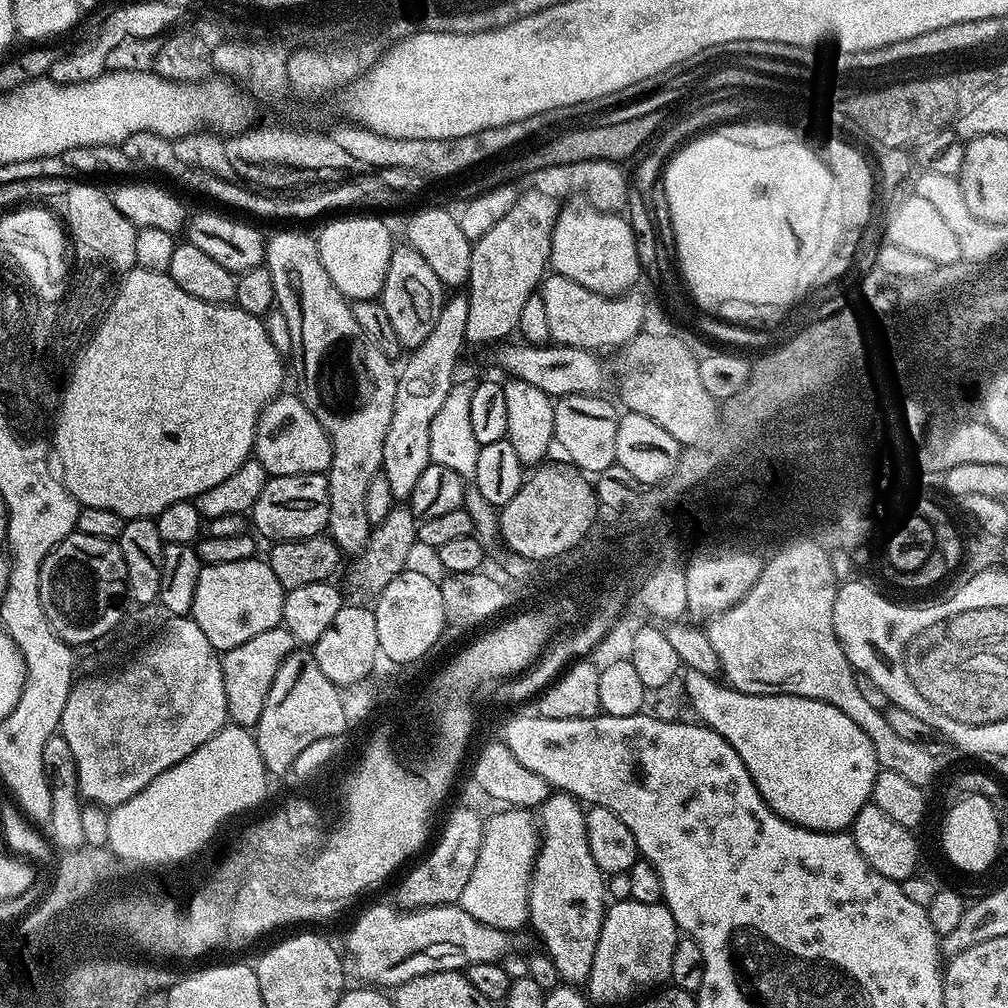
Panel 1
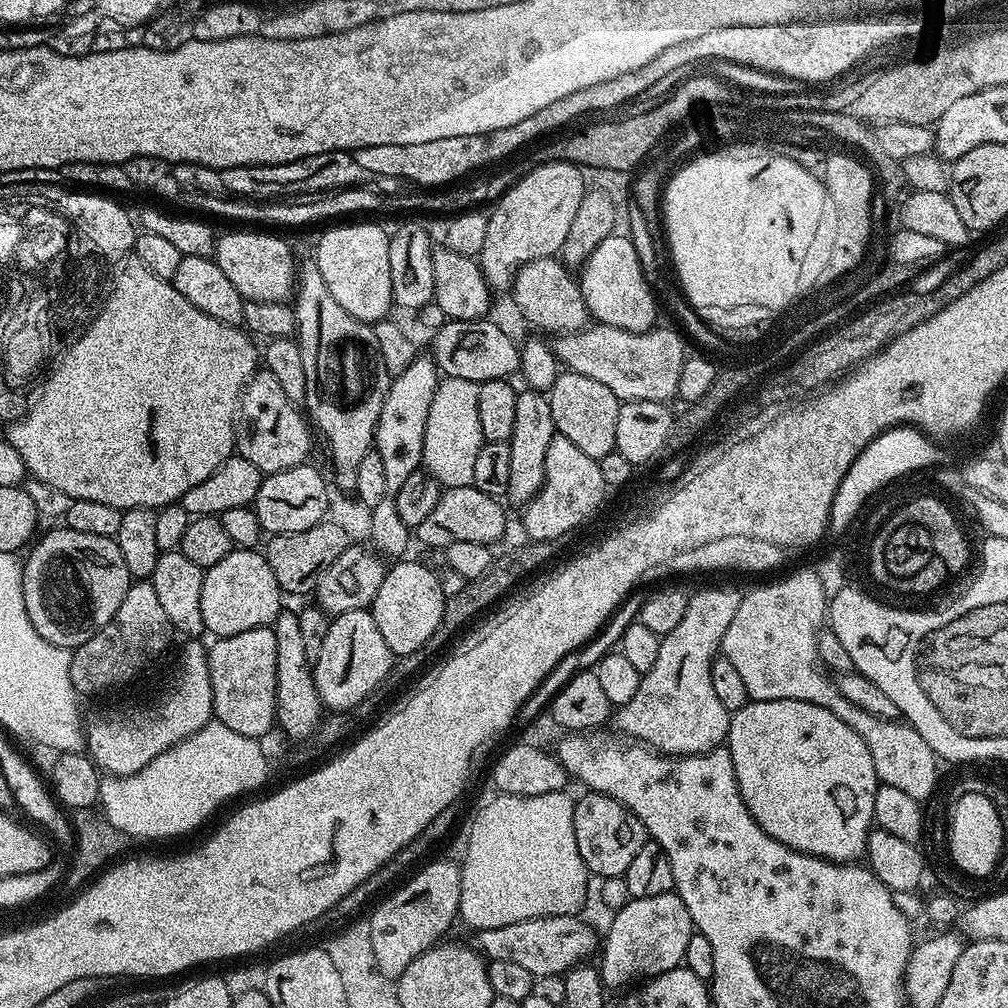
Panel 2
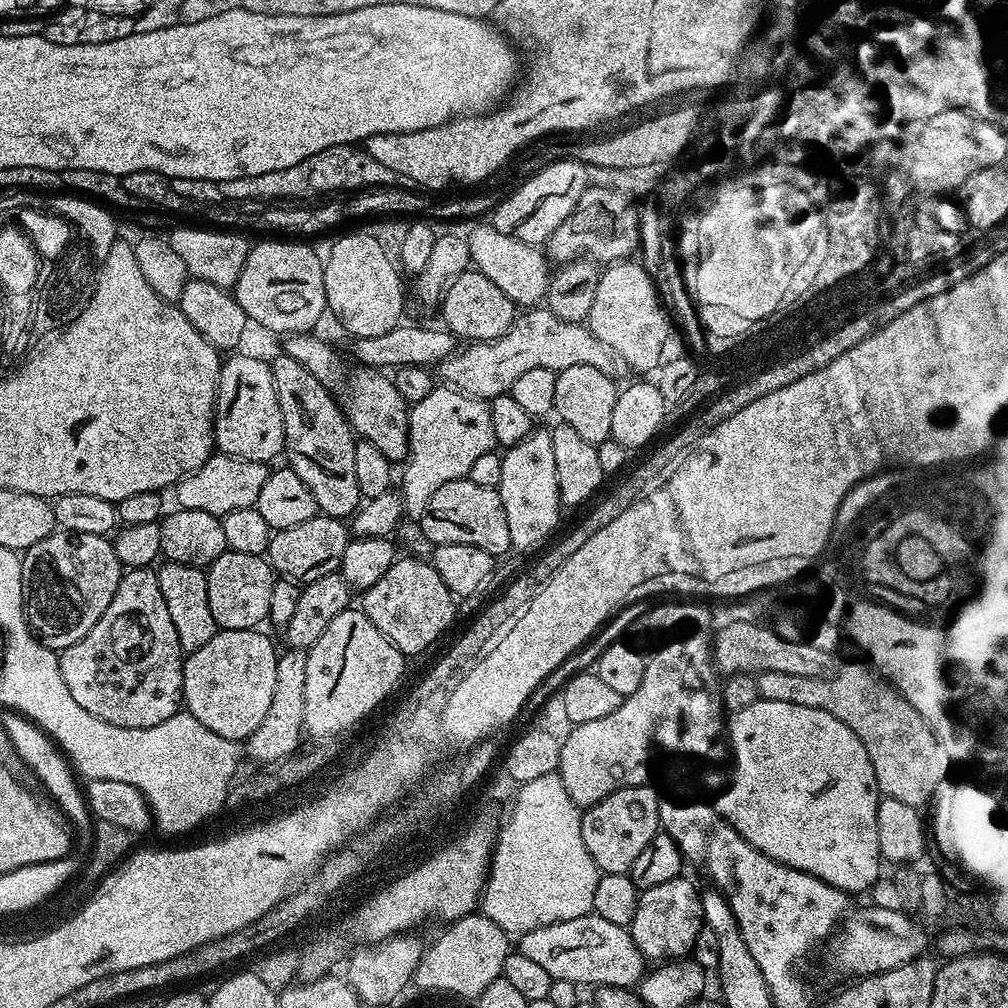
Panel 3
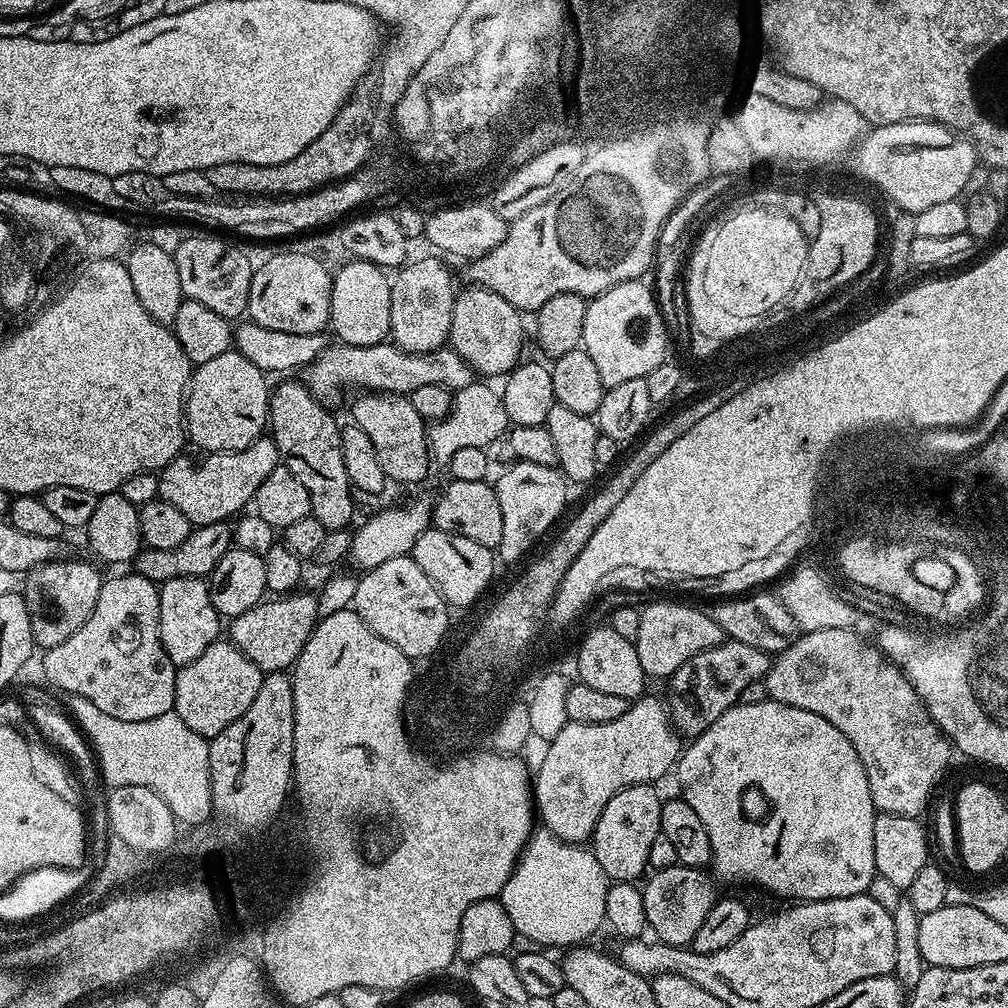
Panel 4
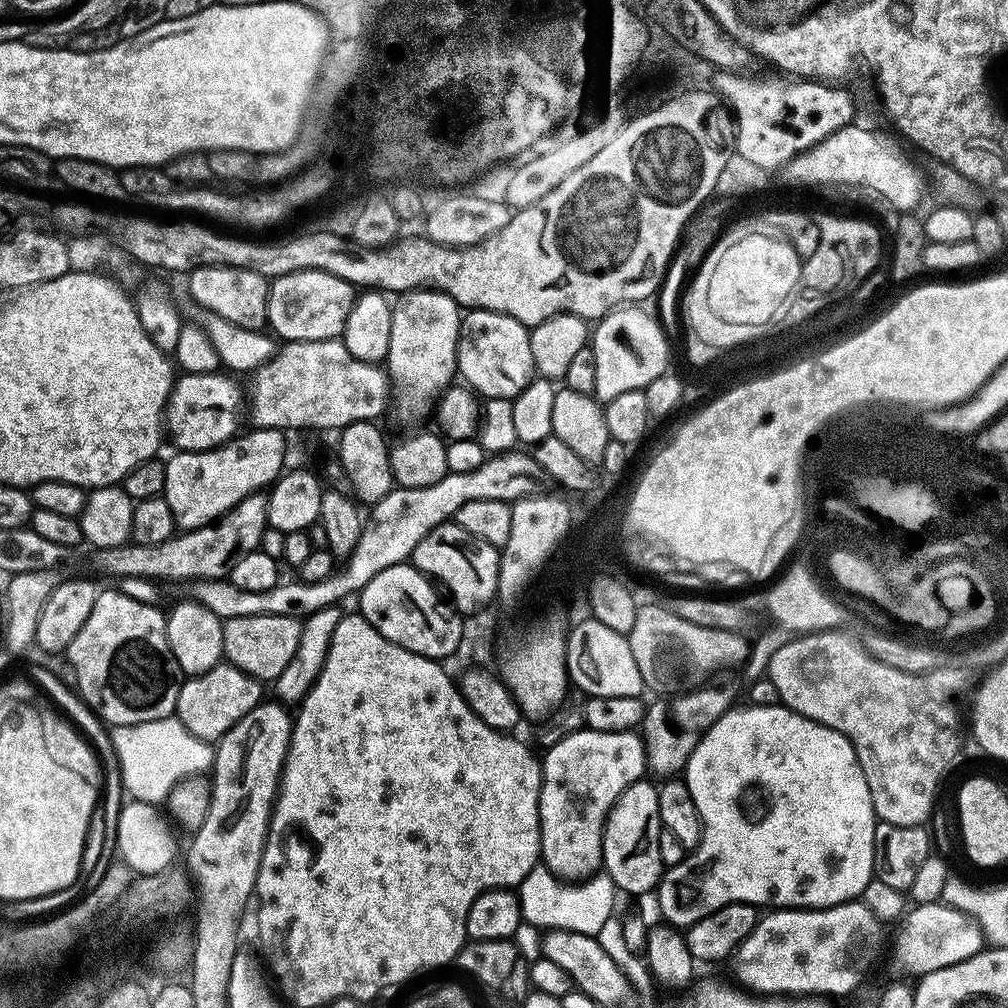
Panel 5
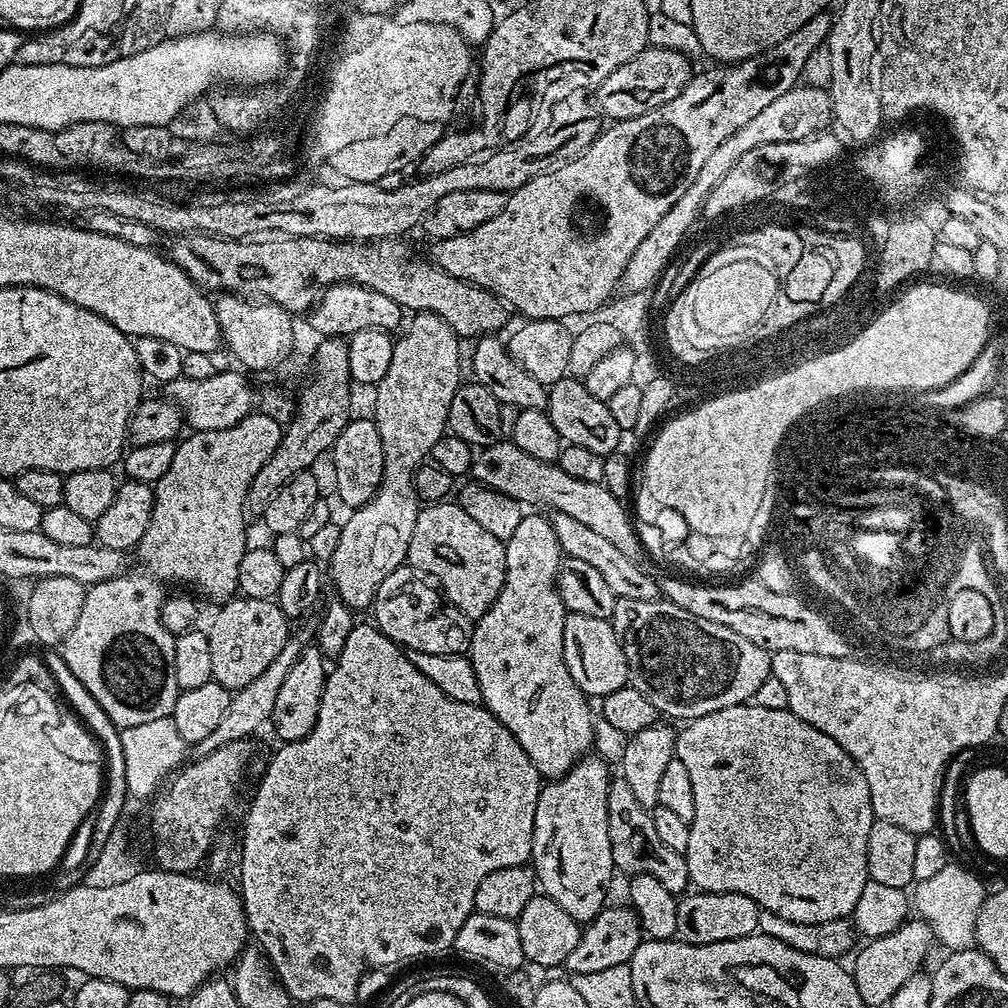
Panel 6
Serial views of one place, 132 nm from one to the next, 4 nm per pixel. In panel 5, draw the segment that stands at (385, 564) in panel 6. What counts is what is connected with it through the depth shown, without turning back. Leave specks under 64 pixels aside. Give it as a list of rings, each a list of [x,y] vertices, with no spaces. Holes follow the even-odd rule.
[[[413,290],[395,301],[390,322],[390,350],[386,375],[390,381],[390,408],[404,424],[420,424],[433,415],[445,389],[453,383],[456,347],[460,341],[462,309],[444,292]]]

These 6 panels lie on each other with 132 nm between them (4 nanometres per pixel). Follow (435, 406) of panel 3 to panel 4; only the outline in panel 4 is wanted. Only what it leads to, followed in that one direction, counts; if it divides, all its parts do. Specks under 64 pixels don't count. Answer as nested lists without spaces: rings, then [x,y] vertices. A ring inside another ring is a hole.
[[[474,382],[455,393],[452,410],[445,420],[435,421],[427,429],[428,447],[431,459],[438,465],[451,465],[457,454],[467,448],[487,449],[500,435],[509,431],[510,421],[506,414],[504,397],[499,391],[491,388],[491,383]]]

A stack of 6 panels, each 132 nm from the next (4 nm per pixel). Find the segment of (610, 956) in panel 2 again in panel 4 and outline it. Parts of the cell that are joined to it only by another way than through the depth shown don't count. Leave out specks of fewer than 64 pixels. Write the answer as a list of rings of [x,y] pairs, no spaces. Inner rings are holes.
[[[661,868],[647,877],[648,885],[643,885],[645,902],[645,918],[647,927],[654,933],[655,939],[662,944],[691,945],[694,934],[698,934],[698,926],[710,914],[716,903],[717,893],[712,893],[712,884],[708,881],[707,871],[699,868]]]

